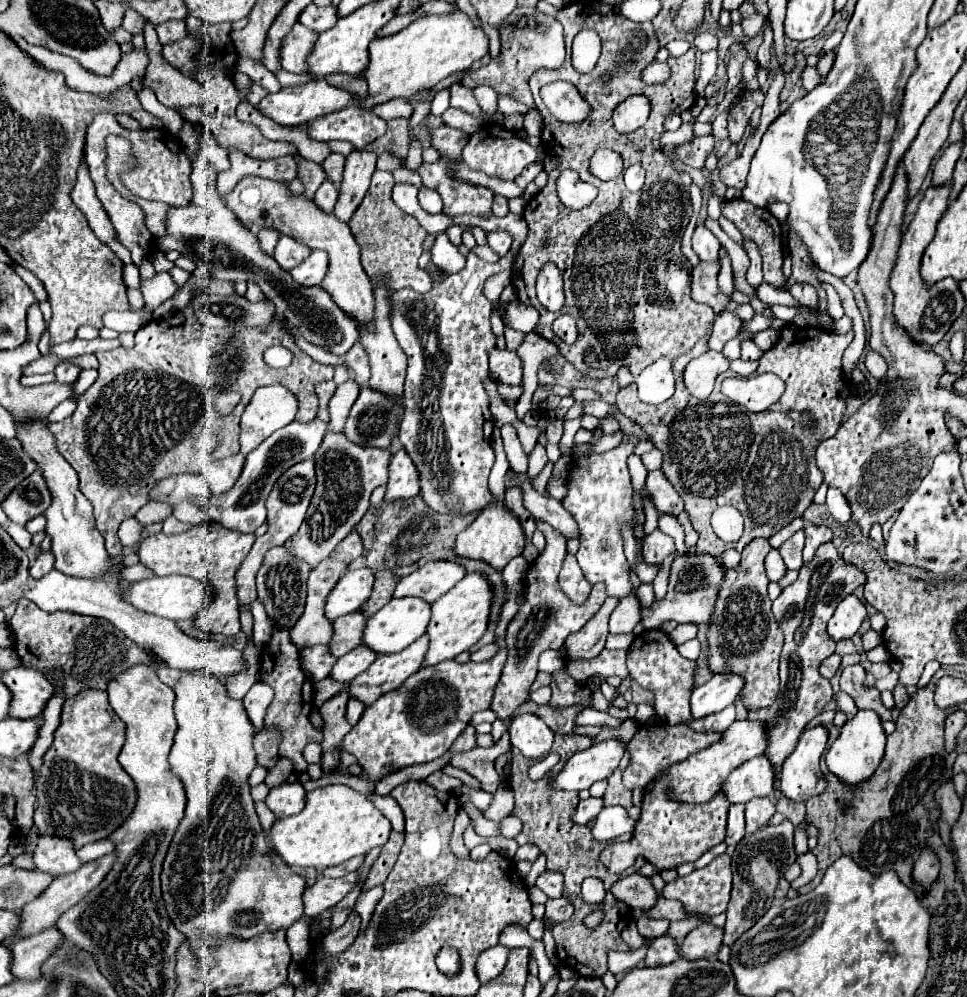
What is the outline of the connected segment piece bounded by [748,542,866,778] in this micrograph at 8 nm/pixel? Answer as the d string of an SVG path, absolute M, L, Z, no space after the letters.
M828 542L816 550L812 562L800 568L798 580L784 588L772 604L772 612L776 620L780 620L780 628L786 636L780 656L780 694L772 706L748 712L748 720L760 720L766 726L768 746L764 756L774 766L776 778L784 760L794 752L800 734L806 730L806 724L818 716L824 704L832 698L830 682L818 672L820 662L826 660L836 648L836 642L826 634L826 624L832 618L836 606L858 586L864 586L864 582L864 572L846 564L838 556L834 544Z

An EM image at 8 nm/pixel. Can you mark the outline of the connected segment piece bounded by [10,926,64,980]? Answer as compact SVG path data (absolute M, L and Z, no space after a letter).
M52 928L22 938L12 946L12 964L10 970L18 980L36 980L40 976L40 964L48 958L48 952L56 952L56 944L60 944L64 936Z

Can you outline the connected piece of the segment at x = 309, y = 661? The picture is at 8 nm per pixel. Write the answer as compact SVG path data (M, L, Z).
M320 644L316 648L304 648L300 652L300 662L302 662L302 670L304 674L312 680L312 682L320 682L322 678L328 676L332 664L336 660L332 660L332 656L328 656L328 646Z

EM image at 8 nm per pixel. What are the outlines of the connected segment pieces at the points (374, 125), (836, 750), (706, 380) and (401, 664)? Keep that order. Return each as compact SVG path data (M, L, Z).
M350 104L338 112L318 116L308 122L308 136L318 142L346 140L358 150L364 150L370 142L386 132L386 122L374 112L360 112L356 104Z
M860 710L852 720L848 720L842 726L840 736L834 740L832 748L826 754L826 766L846 786L860 786L864 780L868 780L876 772L884 756L884 746L886 746L886 734L884 734L880 718L872 710Z
M708 350L700 358L692 360L684 372L684 384L692 396L706 400L714 390L716 376L730 368L730 360L714 350Z
M420 636L404 652L392 656L378 656L368 670L356 676L346 692L350 698L360 700L364 706L374 704L382 694L396 690L408 676L420 670L424 652L428 650L428 636Z

